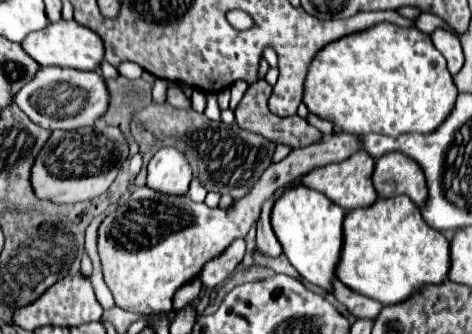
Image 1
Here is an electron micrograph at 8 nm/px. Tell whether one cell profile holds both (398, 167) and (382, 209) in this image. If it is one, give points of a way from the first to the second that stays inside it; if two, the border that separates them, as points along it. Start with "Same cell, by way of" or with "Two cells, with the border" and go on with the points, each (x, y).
Two cells, with the border (379, 198), (390, 198), (395, 197), (396, 195), (407, 195), (417, 206), (419, 206)

